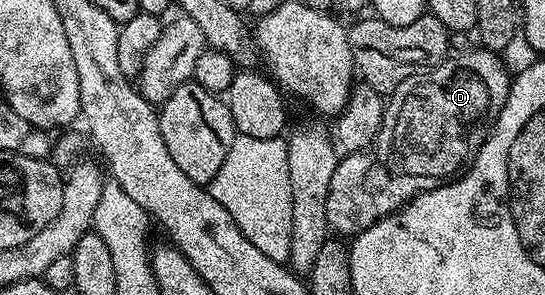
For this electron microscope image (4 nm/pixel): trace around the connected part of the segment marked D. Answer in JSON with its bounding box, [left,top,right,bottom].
[326,46,510,238]

